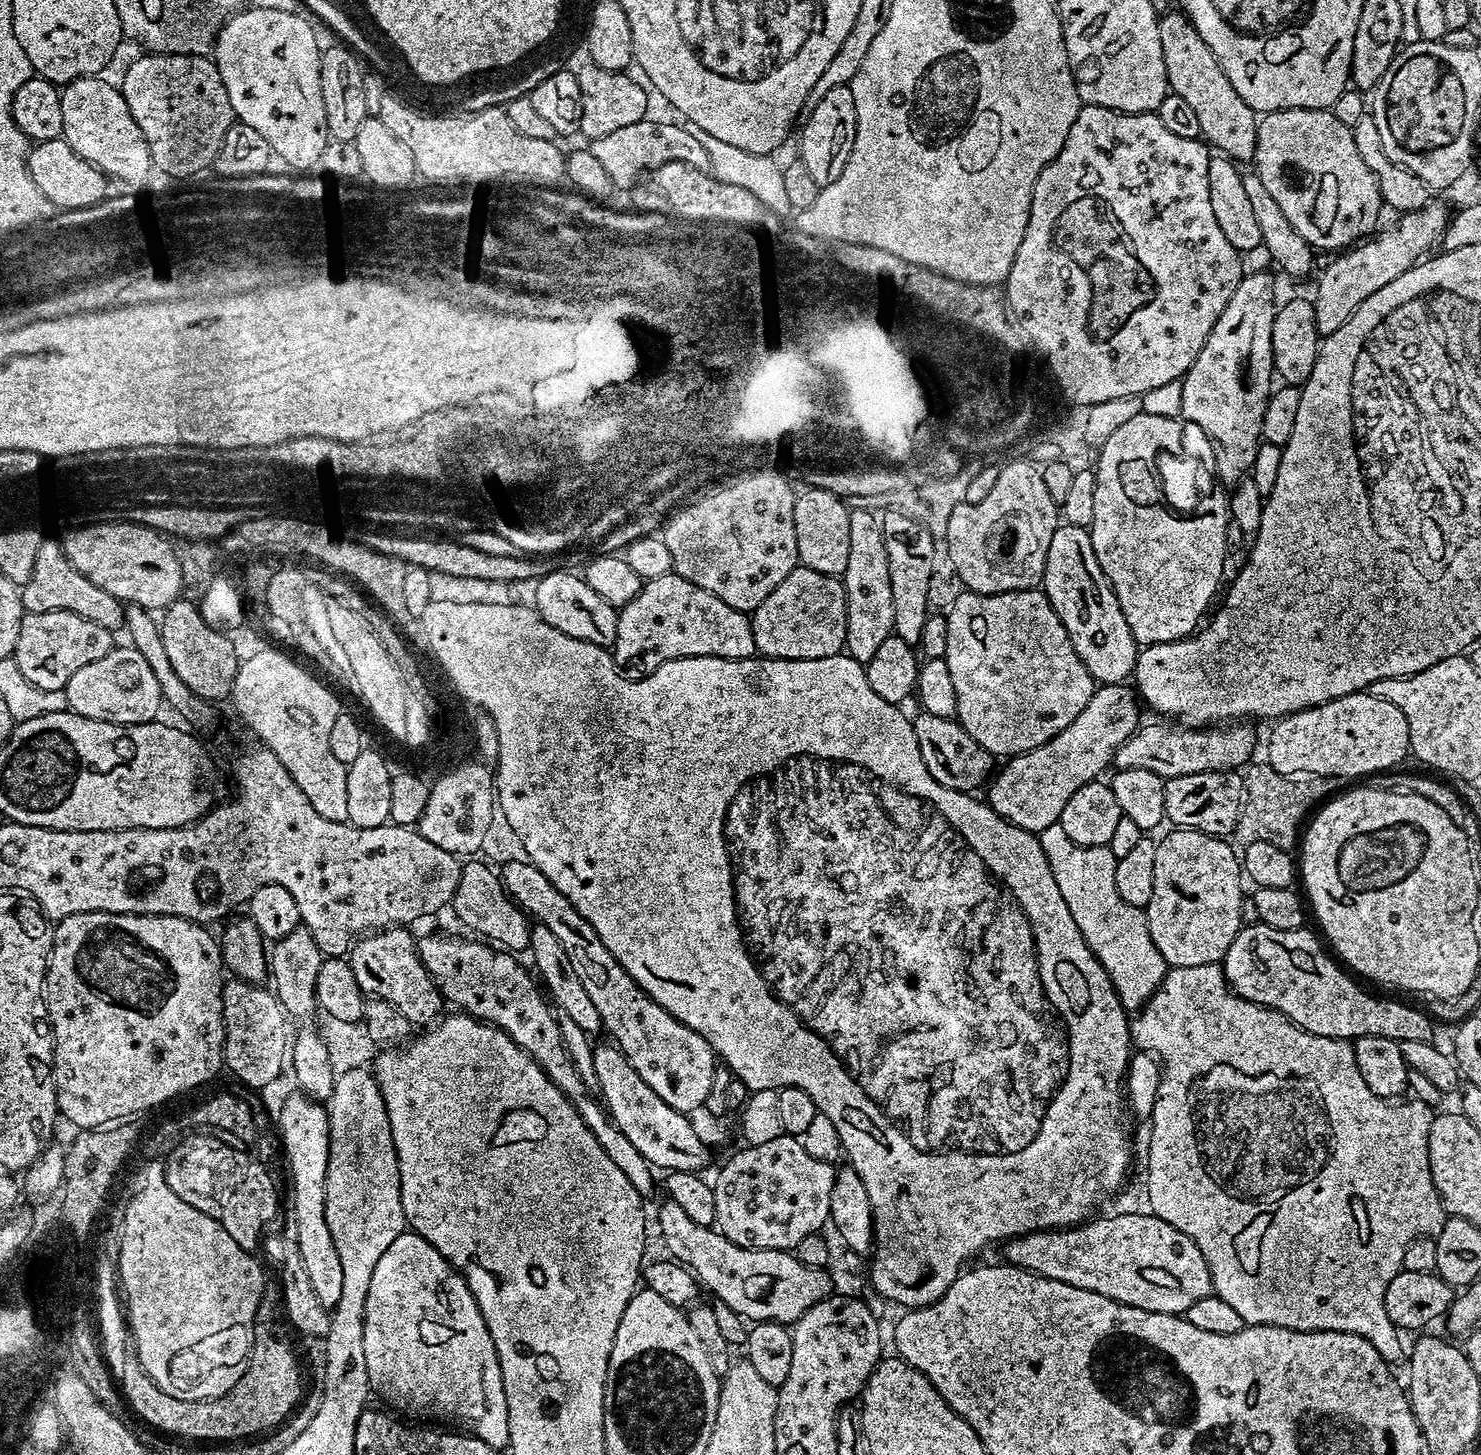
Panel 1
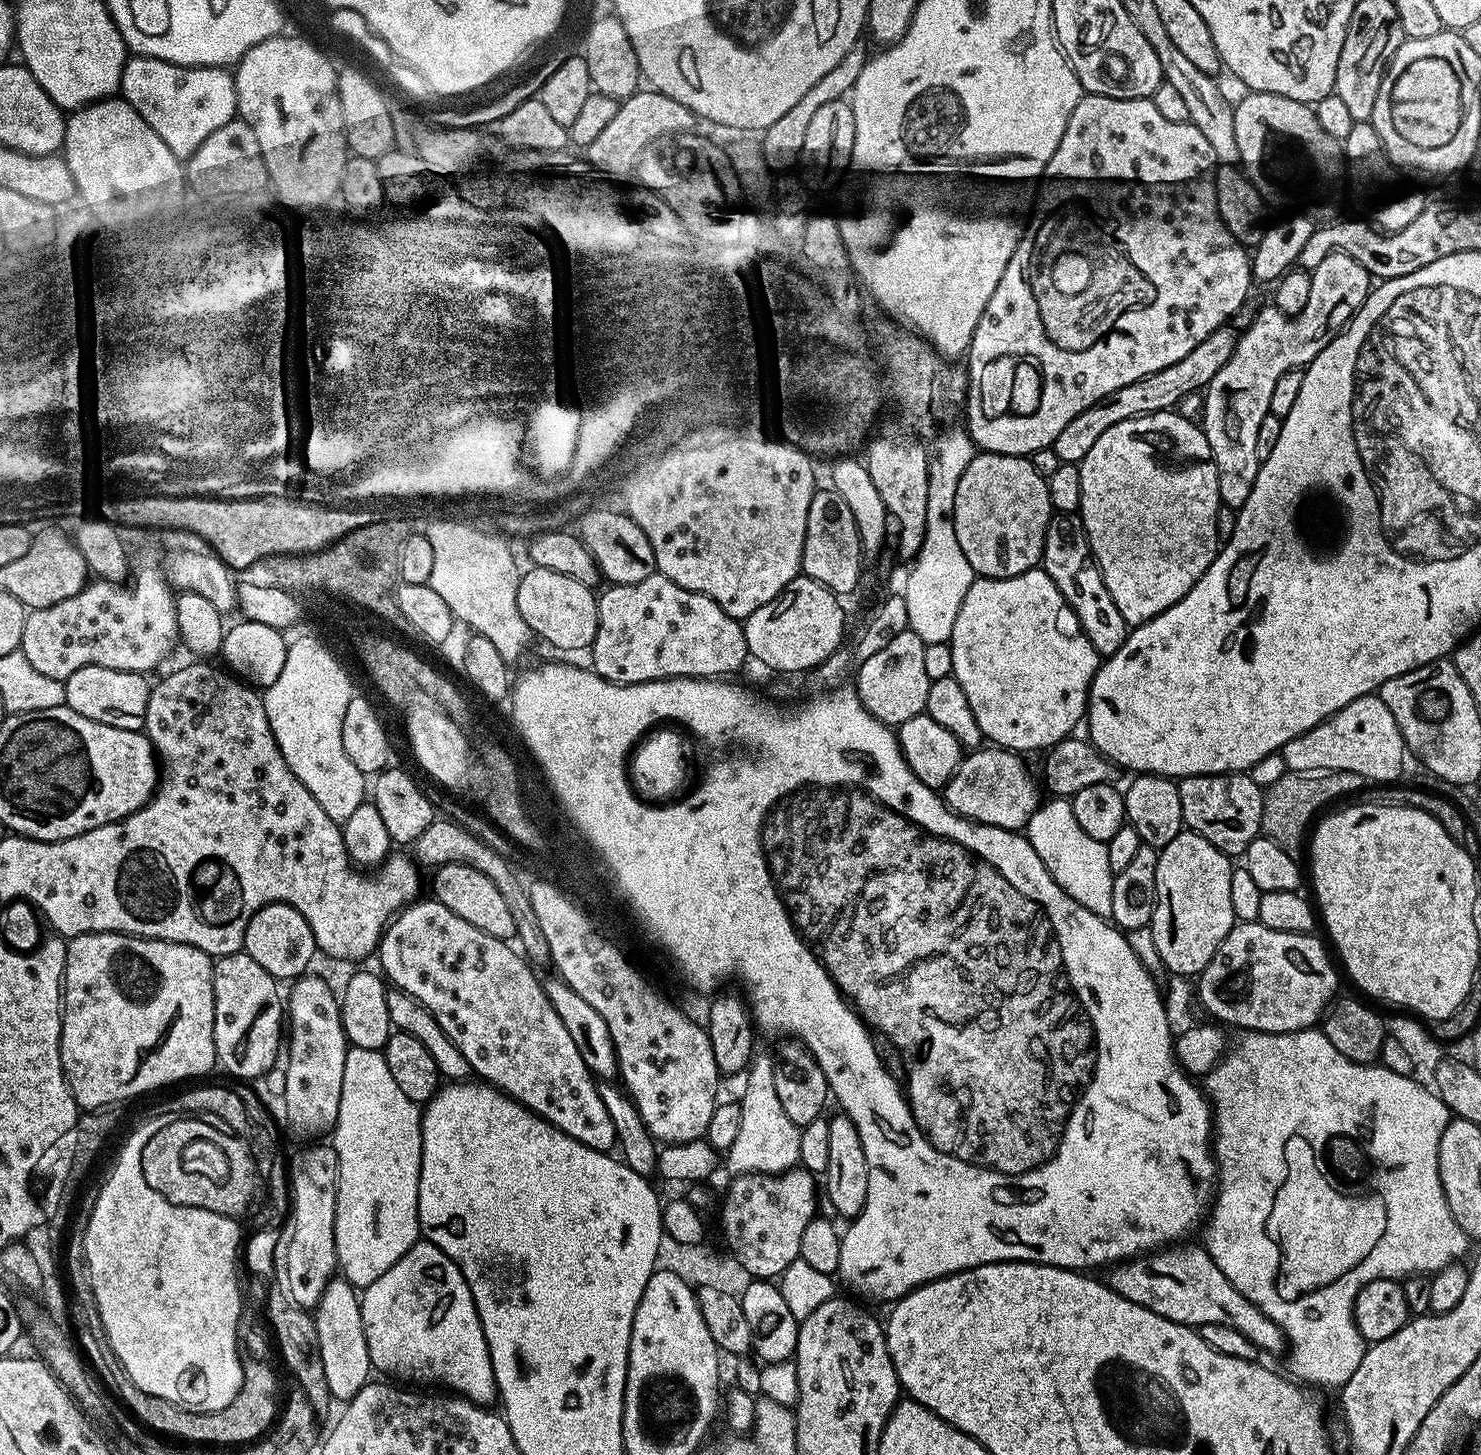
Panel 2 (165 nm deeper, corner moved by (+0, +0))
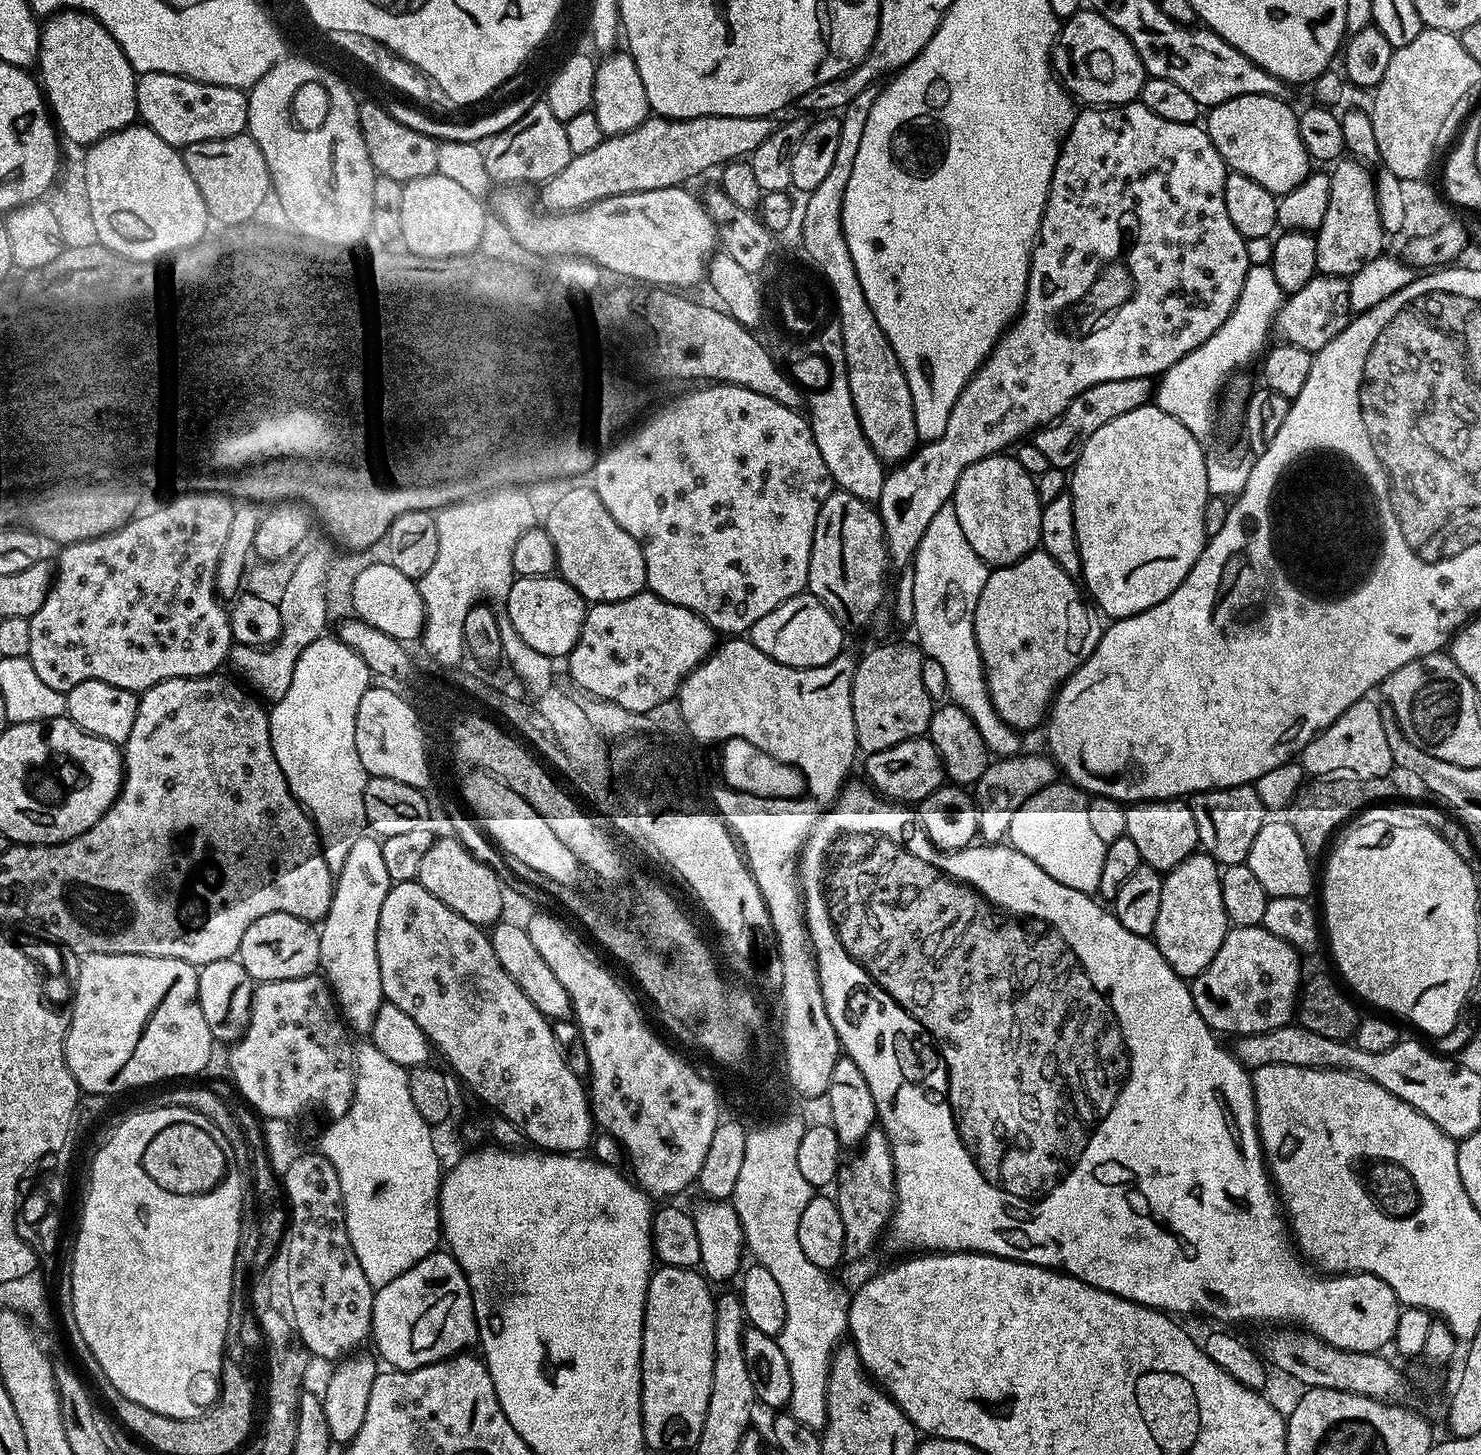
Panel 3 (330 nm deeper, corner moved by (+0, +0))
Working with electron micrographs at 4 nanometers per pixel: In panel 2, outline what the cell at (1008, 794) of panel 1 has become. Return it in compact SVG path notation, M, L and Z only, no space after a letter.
M995 746L969 751L942 789L944 803L957 816L965 816L974 824L989 824L1009 830L1027 829L1028 819L1042 803L1042 788L1037 777L1035 780L1020 760L1023 759L1017 753Z

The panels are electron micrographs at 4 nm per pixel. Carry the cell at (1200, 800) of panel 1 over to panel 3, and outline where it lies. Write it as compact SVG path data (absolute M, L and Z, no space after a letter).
M1243 784L1237 788L1215 788L1198 792L1191 797L1190 807L1194 814L1194 826L1198 826L1199 847L1215 858L1217 864L1227 866L1247 861L1254 837L1262 830L1266 809L1258 798L1255 787Z

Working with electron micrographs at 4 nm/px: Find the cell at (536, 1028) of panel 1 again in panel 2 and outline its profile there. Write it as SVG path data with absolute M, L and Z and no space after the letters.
M434 898L424 899L409 904L384 929L378 957L387 983L410 994L434 1014L446 1038L462 1050L462 1058L470 1062L473 1073L481 1081L499 1088L524 1108L549 1120L570 1138L599 1152L611 1153L618 1144L616 1127L599 1097L597 1077L592 1075L586 1062L582 1062L574 1038L570 1038L566 1026L562 1026L562 1018L558 1018L544 993L541 977L532 973L533 965L515 947L512 949L509 941L494 938L478 930L478 926L470 926L466 918L458 918L458 914L446 910L446 906Z

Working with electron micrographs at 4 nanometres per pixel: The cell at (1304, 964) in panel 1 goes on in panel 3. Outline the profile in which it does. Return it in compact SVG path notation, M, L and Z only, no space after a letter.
M1263 926L1229 927L1226 938L1218 954L1214 954L1210 966L1206 966L1206 970L1202 970L1191 981L1194 1006L1198 1014L1202 1014L1209 1028L1217 1034L1236 1032L1235 1035L1241 1037L1280 1028L1293 1019L1298 1008L1298 997L1302 987L1300 960L1302 960L1301 953L1286 942L1282 942L1282 938L1270 934Z

